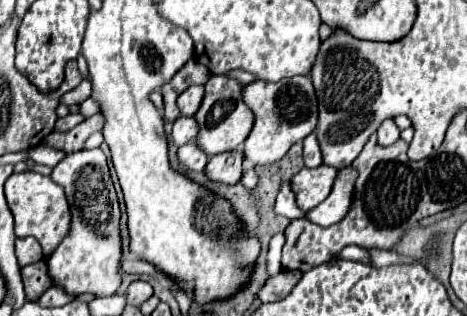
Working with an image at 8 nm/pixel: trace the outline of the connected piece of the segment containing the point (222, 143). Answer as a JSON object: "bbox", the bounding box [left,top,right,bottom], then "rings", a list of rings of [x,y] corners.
{"bbox":[196,75,254,157],"rings":[[[212,75],[206,83],[206,93],[202,99],[200,109],[196,111],[196,123],[198,123],[198,135],[196,135],[196,145],[202,147],[202,151],[208,157],[220,155],[224,151],[234,151],[238,145],[244,143],[244,139],[248,137],[252,123],[254,123],[254,115],[252,111],[242,103],[242,85],[236,83],[234,79],[228,79],[224,75]]]}

